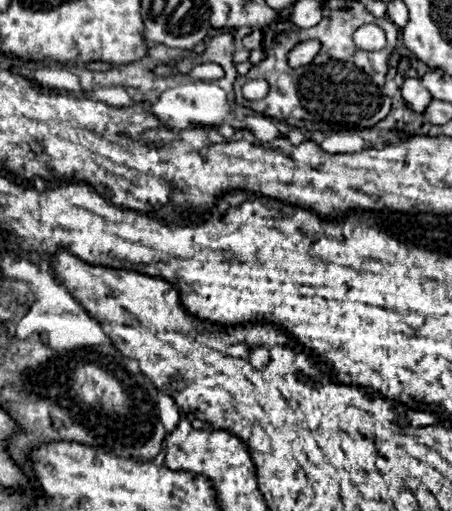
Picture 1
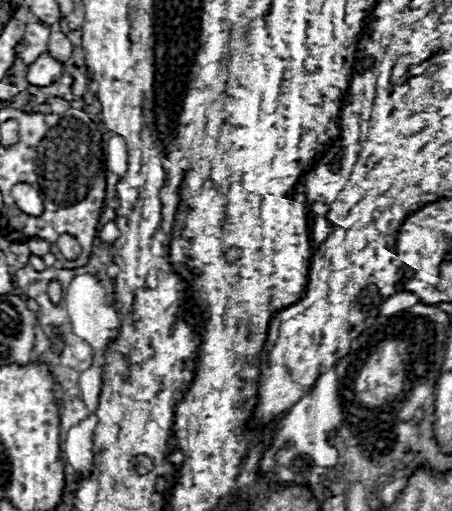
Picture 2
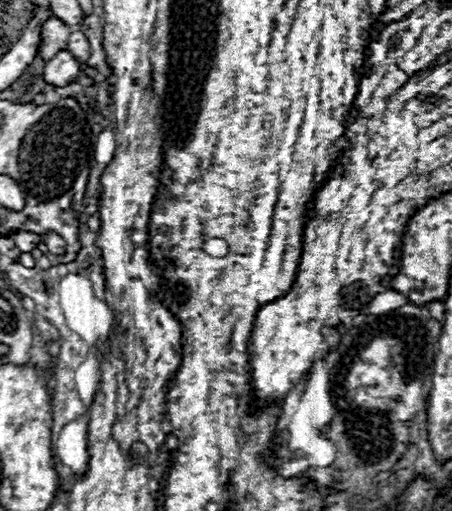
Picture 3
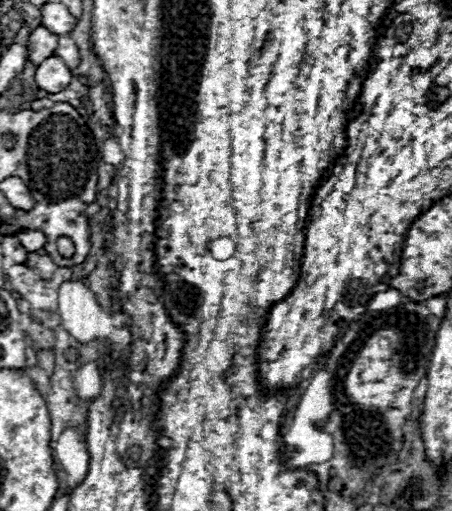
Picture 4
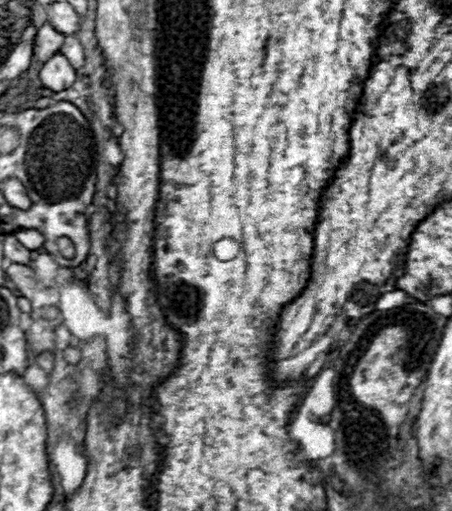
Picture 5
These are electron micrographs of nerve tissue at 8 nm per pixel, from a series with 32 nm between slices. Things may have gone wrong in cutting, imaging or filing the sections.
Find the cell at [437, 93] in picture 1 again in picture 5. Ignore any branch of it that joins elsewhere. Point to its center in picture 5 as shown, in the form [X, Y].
[47, 41]

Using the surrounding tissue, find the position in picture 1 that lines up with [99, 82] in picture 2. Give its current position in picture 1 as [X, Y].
[402, 151]

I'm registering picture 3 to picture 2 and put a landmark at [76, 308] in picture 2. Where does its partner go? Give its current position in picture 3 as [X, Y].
[69, 302]

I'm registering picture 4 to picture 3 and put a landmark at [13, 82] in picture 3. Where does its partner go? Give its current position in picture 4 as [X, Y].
[5, 90]

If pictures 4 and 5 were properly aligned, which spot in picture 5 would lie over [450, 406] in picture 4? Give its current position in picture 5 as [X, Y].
[448, 404]

